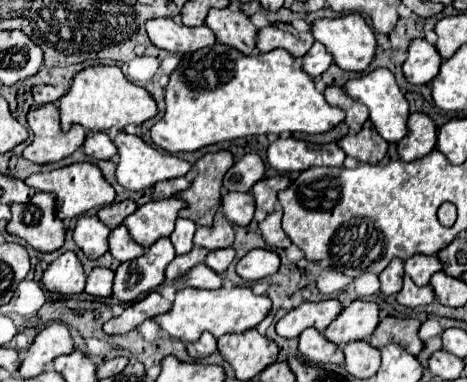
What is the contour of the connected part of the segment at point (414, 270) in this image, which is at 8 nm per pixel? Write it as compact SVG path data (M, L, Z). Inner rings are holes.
M415 254L409 260L405 260L405 272L417 282L417 286L429 284L429 278L441 270L441 262L437 256L425 256L425 254Z

